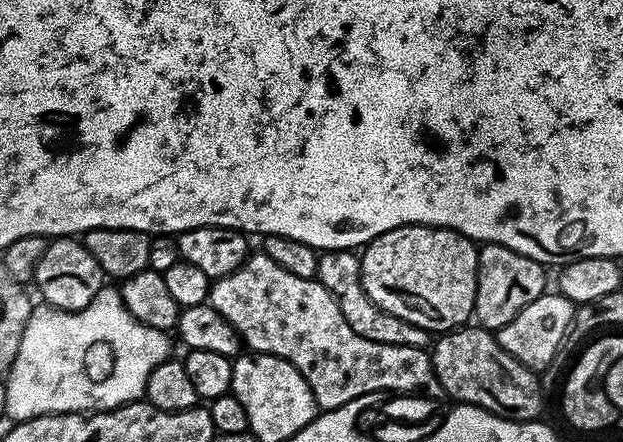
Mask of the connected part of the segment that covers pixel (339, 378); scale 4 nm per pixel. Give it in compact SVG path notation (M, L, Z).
M262 253L248 254L245 262L233 273L216 278L211 284L209 304L213 310L229 321L240 340L247 343L252 352L276 355L289 361L305 377L316 404L323 411L332 411L362 395L371 396L378 391L388 393L427 393L436 386L435 364L424 348L405 345L381 345L377 341L365 341L349 329L345 313L337 305L333 293L321 285L318 278L293 277L281 269L277 261L269 261Z

